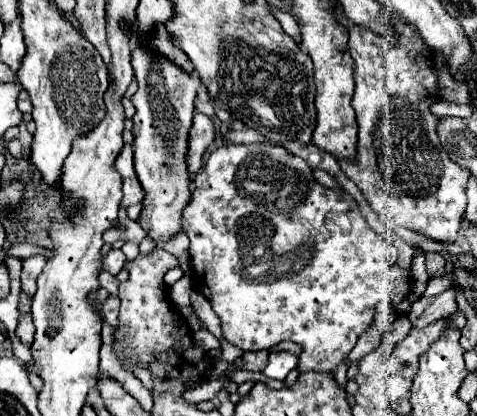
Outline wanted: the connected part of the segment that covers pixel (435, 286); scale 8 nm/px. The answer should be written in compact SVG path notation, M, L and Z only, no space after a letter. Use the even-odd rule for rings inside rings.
M454 273L448 274L448 276L431 278L428 283L426 290L422 294L423 297L432 297L439 295L452 286L452 278Z

